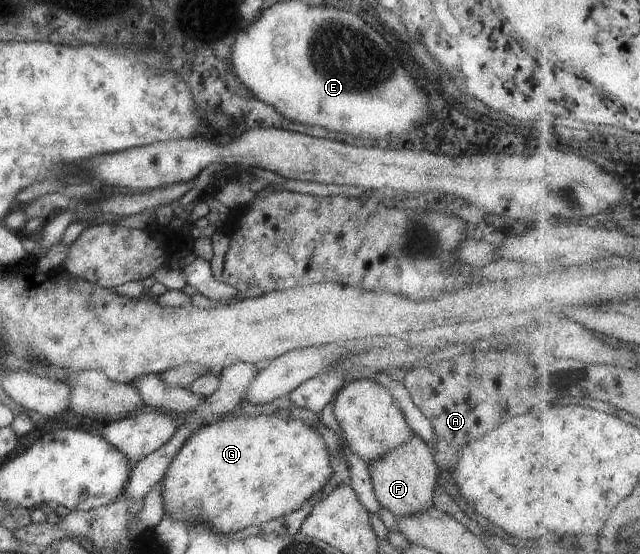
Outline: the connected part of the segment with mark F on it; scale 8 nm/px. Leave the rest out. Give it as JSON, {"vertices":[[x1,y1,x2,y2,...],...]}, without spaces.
{"vertices":[[410,435,400,446,394,447,380,458,374,459,368,466,367,471,371,478,374,498,380,507,389,510,394,518,412,513,419,513,433,504,433,488,437,482,438,468,433,461,432,450,419,436]]}

